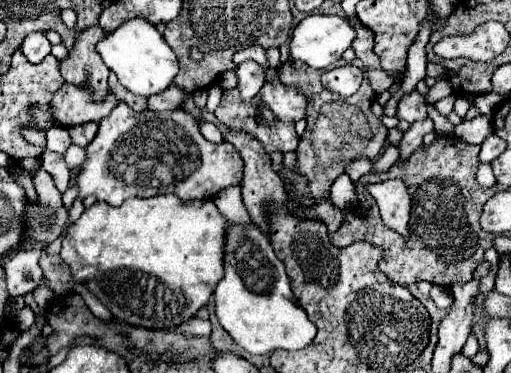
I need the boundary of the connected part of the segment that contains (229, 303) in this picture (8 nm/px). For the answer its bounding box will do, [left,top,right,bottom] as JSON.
[214,224,316,354]

